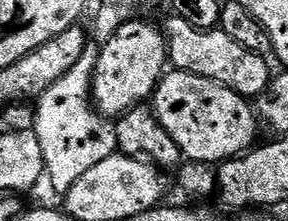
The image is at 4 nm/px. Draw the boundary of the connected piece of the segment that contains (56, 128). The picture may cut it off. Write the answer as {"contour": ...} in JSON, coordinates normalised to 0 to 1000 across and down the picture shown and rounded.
{"contour":[[[299,190],[288,249],[125,462],[128,534],[108,566],[128,606],[135,665],[149,665],[163,819],[184,833],[201,882],[236,873],[267,819],[302,792],[337,738],[358,738],[389,692],[410,688],[403,579],[337,498],[323,466],[323,326],[351,244],[347,199]]]}

